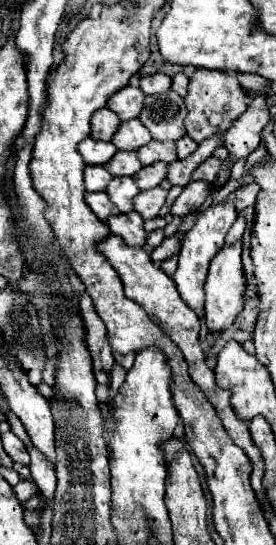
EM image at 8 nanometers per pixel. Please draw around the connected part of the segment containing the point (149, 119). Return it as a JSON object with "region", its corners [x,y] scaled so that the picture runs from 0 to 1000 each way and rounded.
{"region":[[[612,165],[598,172],[533,176],[504,220],[525,228],[525,235],[547,242],[562,257],[641,261],[649,253],[670,250],[663,231],[670,209],[678,198],[663,191],[663,180],[641,176],[627,165]]]}

